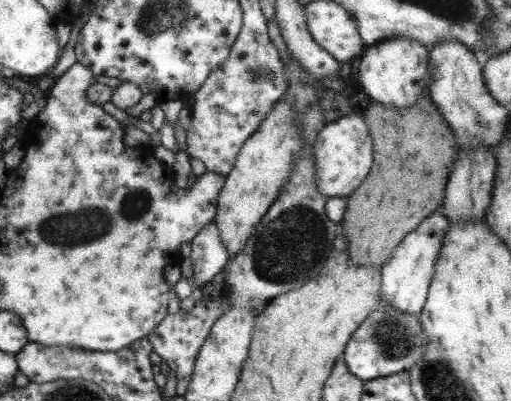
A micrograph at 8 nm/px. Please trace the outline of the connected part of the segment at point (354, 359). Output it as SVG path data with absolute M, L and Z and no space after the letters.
M382 302L380 308L372 311L350 335L345 344L342 362L346 370L363 383L380 377L387 377L405 372L423 355L424 341L420 335L420 319L418 315L398 311Z

